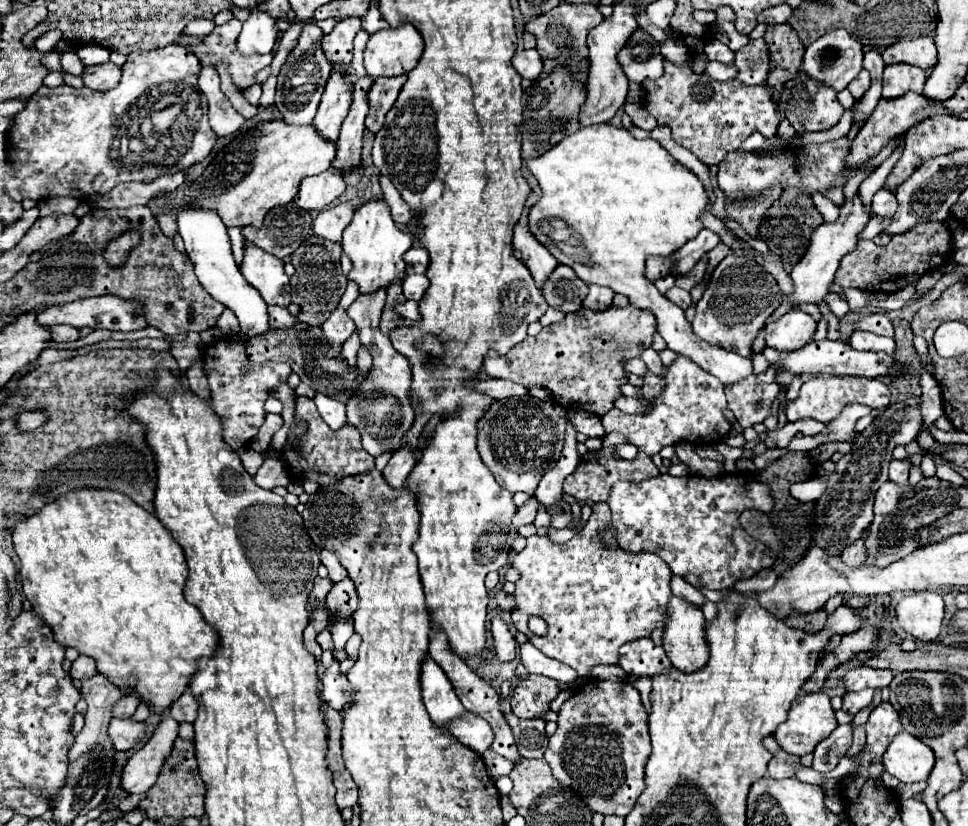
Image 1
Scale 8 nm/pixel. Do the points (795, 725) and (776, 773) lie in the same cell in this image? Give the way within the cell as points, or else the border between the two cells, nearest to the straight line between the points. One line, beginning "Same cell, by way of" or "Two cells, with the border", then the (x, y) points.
Two cells, with the border (773, 736), (777, 740), (777, 743), (779, 743), (779, 745), (787, 753), (790, 753), (791, 755), (798, 755), (800, 758)

